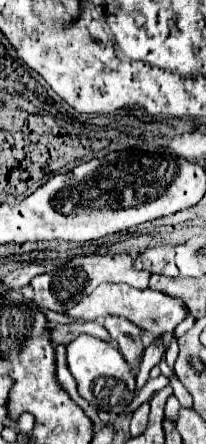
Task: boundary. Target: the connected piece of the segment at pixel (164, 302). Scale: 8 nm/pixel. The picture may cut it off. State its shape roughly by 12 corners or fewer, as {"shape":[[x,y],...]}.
{"shape":[[101,284],[71,312],[123,316],[161,336],[185,318],[181,300],[151,288]]}

